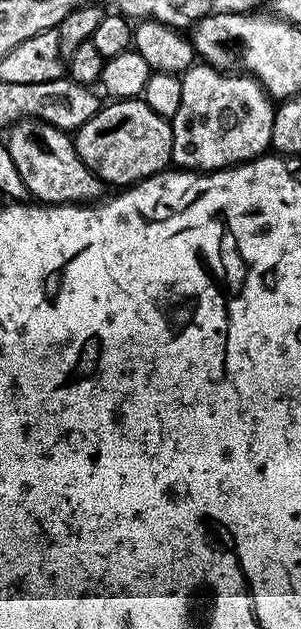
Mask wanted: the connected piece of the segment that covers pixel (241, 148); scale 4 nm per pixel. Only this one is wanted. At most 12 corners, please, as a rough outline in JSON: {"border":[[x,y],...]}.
{"border":[[193,63],[172,165],[233,169],[269,152],[273,98],[255,77]]}

